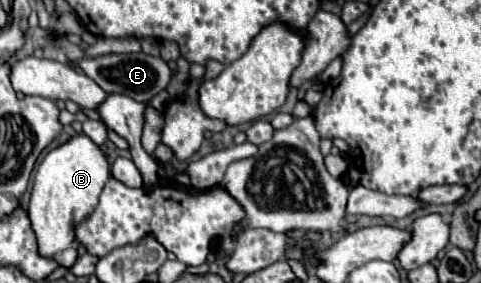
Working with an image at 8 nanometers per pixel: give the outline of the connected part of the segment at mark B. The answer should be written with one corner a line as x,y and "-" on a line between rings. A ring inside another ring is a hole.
76,134
68,142
50,150
38,166
34,178
34,190
28,204
32,228
38,238
38,250
42,256
54,258
60,266
74,266
74,226
94,210
104,184
110,178
110,164
106,154
86,134

